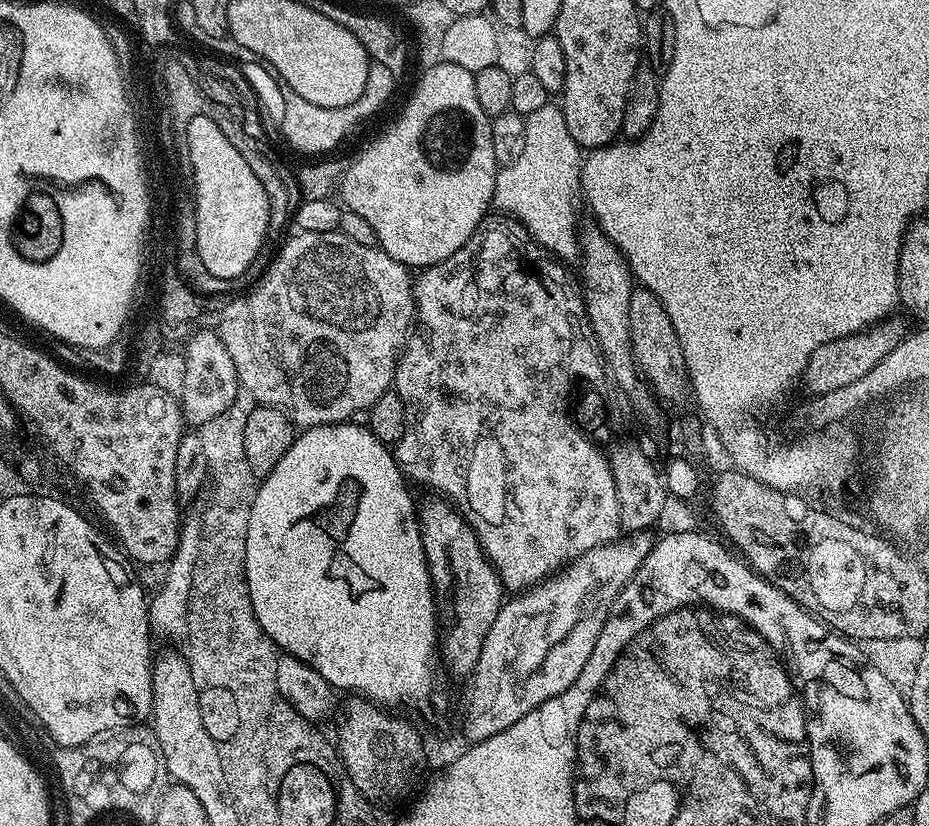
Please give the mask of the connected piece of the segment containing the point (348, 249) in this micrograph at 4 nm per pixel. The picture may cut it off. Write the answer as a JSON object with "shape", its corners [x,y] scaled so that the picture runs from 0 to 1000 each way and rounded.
{"shape":[[[363,278],[355,283],[334,283],[320,280],[301,300],[301,306],[293,315],[288,331],[268,351],[264,358],[251,357],[241,374],[236,374],[238,397],[241,409],[249,421],[254,441],[257,441],[258,454],[264,465],[274,475],[278,490],[298,494],[314,507],[315,515],[324,519],[347,516],[348,513],[368,513],[378,510],[386,501],[395,500],[411,477],[416,477],[423,469],[426,459],[426,439],[431,437],[431,429],[437,420],[437,413],[446,397],[448,386],[448,356],[446,352],[446,334],[435,321],[429,320],[420,308],[416,308],[409,299],[390,298],[386,293],[372,288],[369,281]]]}

